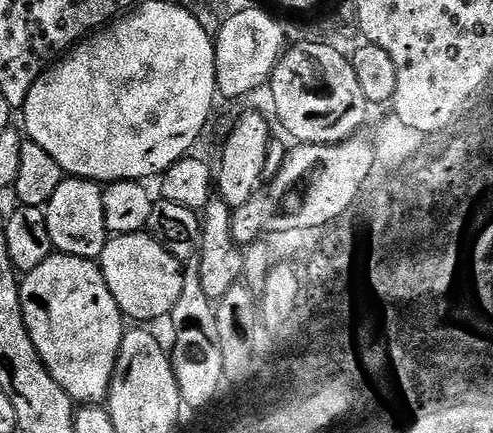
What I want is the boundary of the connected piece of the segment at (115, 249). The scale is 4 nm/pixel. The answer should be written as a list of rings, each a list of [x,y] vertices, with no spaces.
[[[147,232],[110,237],[99,257],[99,265],[124,317],[137,324],[168,317],[183,291],[182,263]]]

